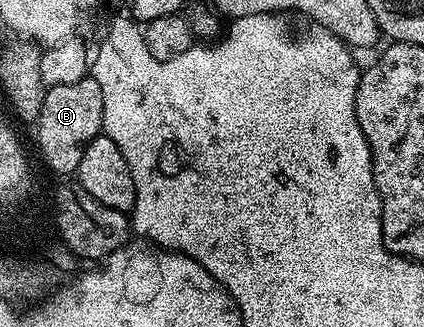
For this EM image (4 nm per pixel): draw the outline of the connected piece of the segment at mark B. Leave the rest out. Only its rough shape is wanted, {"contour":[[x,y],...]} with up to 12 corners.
{"contour":[[94,79],[49,85],[36,121],[54,172],[77,173],[102,132]]}

